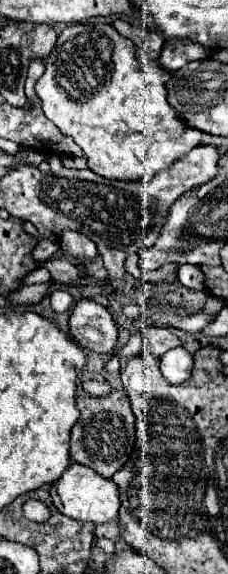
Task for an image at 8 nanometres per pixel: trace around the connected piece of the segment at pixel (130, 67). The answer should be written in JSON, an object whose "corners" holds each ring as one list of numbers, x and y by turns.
{"corners":[[89,21,63,29,47,57,47,69,37,81,35,91,43,99,45,115,85,151,91,171,107,179,133,181,139,177,149,181,157,171,173,165,181,153,189,153,189,149,201,143,201,131,185,127,175,109,167,103,165,83,169,79,171,73,167,73,157,59,149,63,141,61,135,43,121,37,113,25]]}

